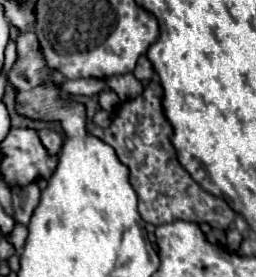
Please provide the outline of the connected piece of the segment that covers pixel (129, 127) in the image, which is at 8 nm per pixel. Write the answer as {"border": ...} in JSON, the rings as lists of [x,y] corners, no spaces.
{"border":[[[152,79],[140,97],[122,103],[110,127],[92,129],[90,133],[108,143],[116,151],[116,157],[130,169],[130,185],[138,195],[138,211],[146,223],[192,221],[226,229],[234,221],[236,213],[222,199],[204,191],[178,163],[176,149],[170,143],[172,127],[162,111],[162,87],[158,79]]]}

